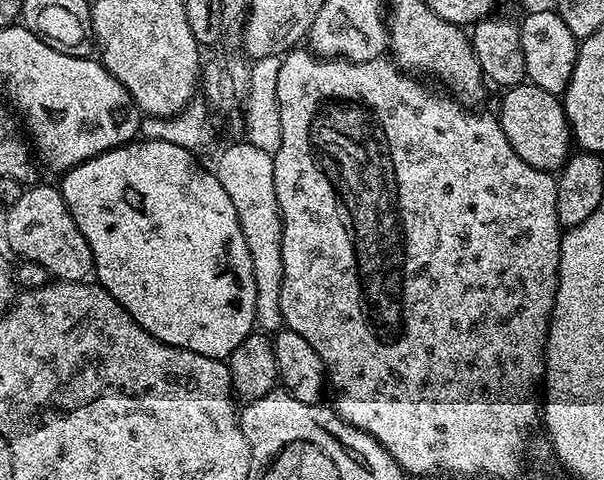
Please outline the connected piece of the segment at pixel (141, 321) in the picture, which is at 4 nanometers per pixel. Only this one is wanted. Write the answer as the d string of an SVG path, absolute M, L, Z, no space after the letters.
M133 140L127 142L125 146L119 146L113 150L102 152L98 156L94 156L90 160L86 160L82 164L78 164L74 168L63 171L61 182L58 182L58 189L61 196L66 200L66 204L70 208L70 216L74 216L74 224L78 224L78 228L82 232L82 236L86 236L86 244L90 244L92 249L92 264L94 267L94 278L99 285L106 288L106 292L110 292L110 296L114 296L114 300L118 300L118 304L122 304L122 308L126 308L126 312L130 312L130 316L134 316L134 320L142 328L146 328L146 332L150 332L158 340L162 340L171 346L178 348L186 348L190 352L198 352L202 356L210 356L211 358L227 359L229 354L234 352L234 348L238 348L238 344L242 344L242 340L246 340L248 334L253 333L256 326L256 285L254 284L254 268L250 260L250 248L246 248L246 236L242 236L242 224L238 224L238 212L234 212L234 204L230 201L230 196L226 196L226 188L222 188L222 184L216 179L215 173L211 169L208 170L204 166L196 163L197 155L191 150L182 148L178 144L170 144L169 142L153 142L151 140Z

